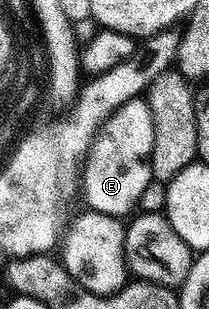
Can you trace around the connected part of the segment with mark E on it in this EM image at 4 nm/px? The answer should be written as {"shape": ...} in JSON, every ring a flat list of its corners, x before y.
{"shape":[[147,99,126,102,100,129,84,168,84,200,89,209,107,216,127,217,137,211,142,190,153,183,154,118]]}

